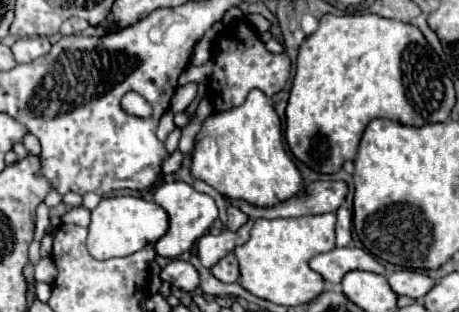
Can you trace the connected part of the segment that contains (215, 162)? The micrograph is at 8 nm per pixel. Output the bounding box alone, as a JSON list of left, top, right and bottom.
[191,90,305,206]

